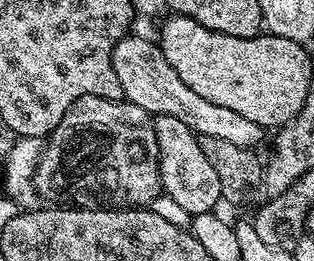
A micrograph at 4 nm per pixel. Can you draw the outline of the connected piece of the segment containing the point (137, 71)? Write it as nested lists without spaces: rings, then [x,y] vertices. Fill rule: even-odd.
[[[128,34],[121,39],[112,50],[113,69],[121,84],[124,99],[141,107],[152,116],[169,116],[185,123],[197,136],[216,136],[228,140],[243,149],[254,149],[267,136],[266,129],[237,114],[235,110],[208,102],[190,90],[185,82],[177,76],[177,72],[166,62],[165,56],[152,39],[151,41]]]

